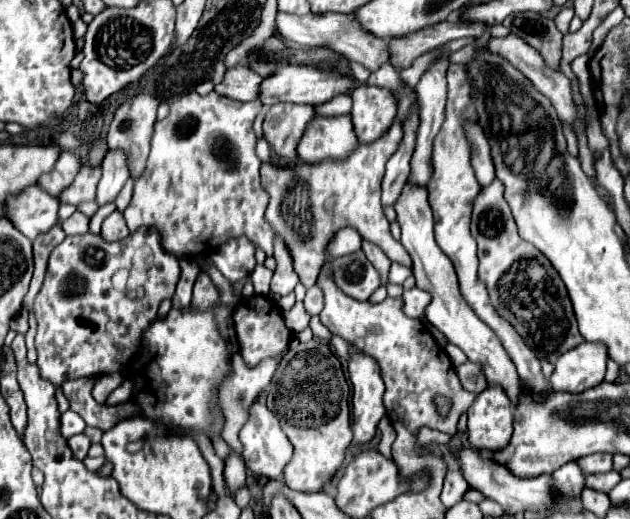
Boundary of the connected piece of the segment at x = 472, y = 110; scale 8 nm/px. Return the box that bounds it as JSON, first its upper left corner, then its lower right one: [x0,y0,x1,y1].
[428,64,550,396]

